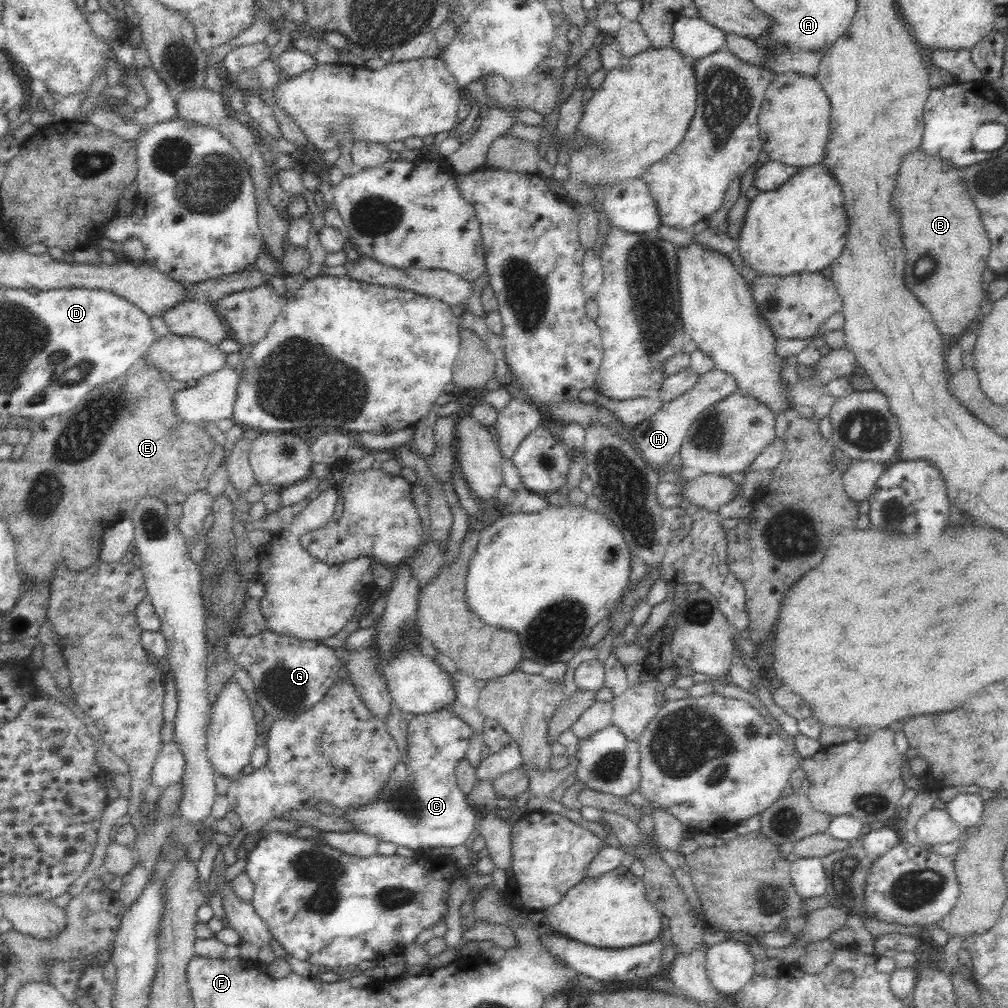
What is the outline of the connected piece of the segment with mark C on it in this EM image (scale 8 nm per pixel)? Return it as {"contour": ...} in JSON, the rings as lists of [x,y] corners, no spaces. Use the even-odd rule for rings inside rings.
{"contour":[[[448,709],[414,715],[407,726],[408,764],[399,761],[384,792],[372,806],[338,814],[348,817],[360,832],[412,850],[464,845],[478,822],[474,808],[467,804],[465,794],[458,787],[455,769],[459,759],[466,755],[472,729]]]}

